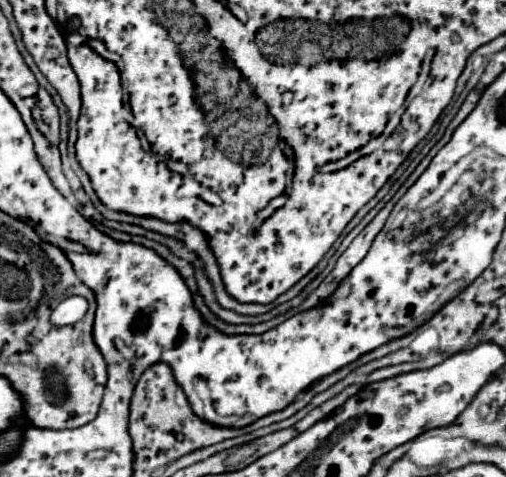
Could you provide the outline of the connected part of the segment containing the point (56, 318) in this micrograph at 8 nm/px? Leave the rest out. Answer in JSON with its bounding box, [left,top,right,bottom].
[50,296,88,326]

